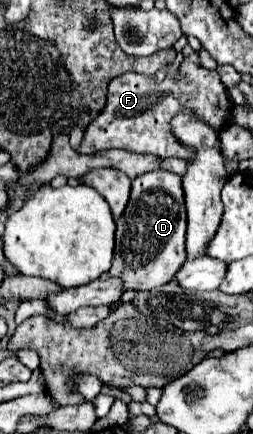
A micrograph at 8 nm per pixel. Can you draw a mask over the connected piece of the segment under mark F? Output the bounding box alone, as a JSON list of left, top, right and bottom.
[78,60,232,158]

